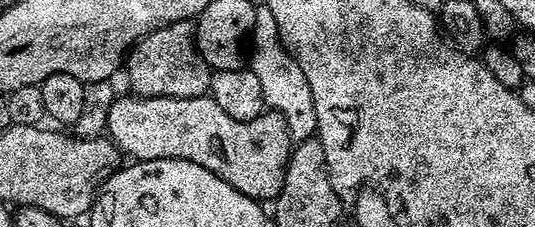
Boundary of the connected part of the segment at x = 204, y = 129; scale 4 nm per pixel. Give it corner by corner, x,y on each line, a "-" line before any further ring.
209,94
191,99
129,98
116,100
106,115
105,130
119,151
127,156
134,155
130,157
138,161
192,161
216,173
249,199
277,199
284,185
284,173
292,150
288,121
284,121
280,112
266,109
252,121
236,121
236,117
228,117

